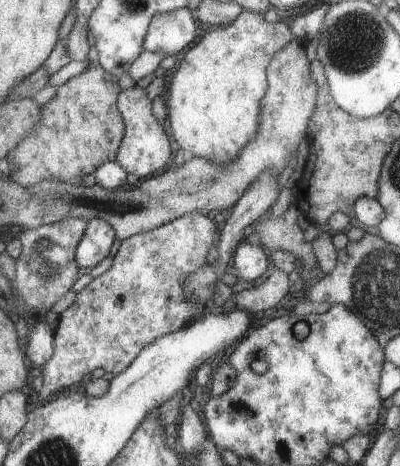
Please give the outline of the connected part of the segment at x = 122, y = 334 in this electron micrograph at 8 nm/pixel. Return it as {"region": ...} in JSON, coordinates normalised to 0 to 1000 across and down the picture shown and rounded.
{"region":[[[465,457],[403,487],[370,498],[330,504],[310,513],[283,554],[280,573],[260,588],[240,594],[225,609],[193,627],[190,644],[160,670],[150,672],[153,689],[133,715],[135,760],[88,803],[105,803],[108,828],[95,839],[100,858],[123,856],[123,845],[140,845],[155,833],[175,833],[195,824],[215,803],[255,790],[263,798],[293,805],[325,785],[343,764],[410,719],[450,710],[480,695],[493,661],[468,642],[463,607],[473,590],[515,569],[520,536],[545,515],[545,485],[510,459]]]}

